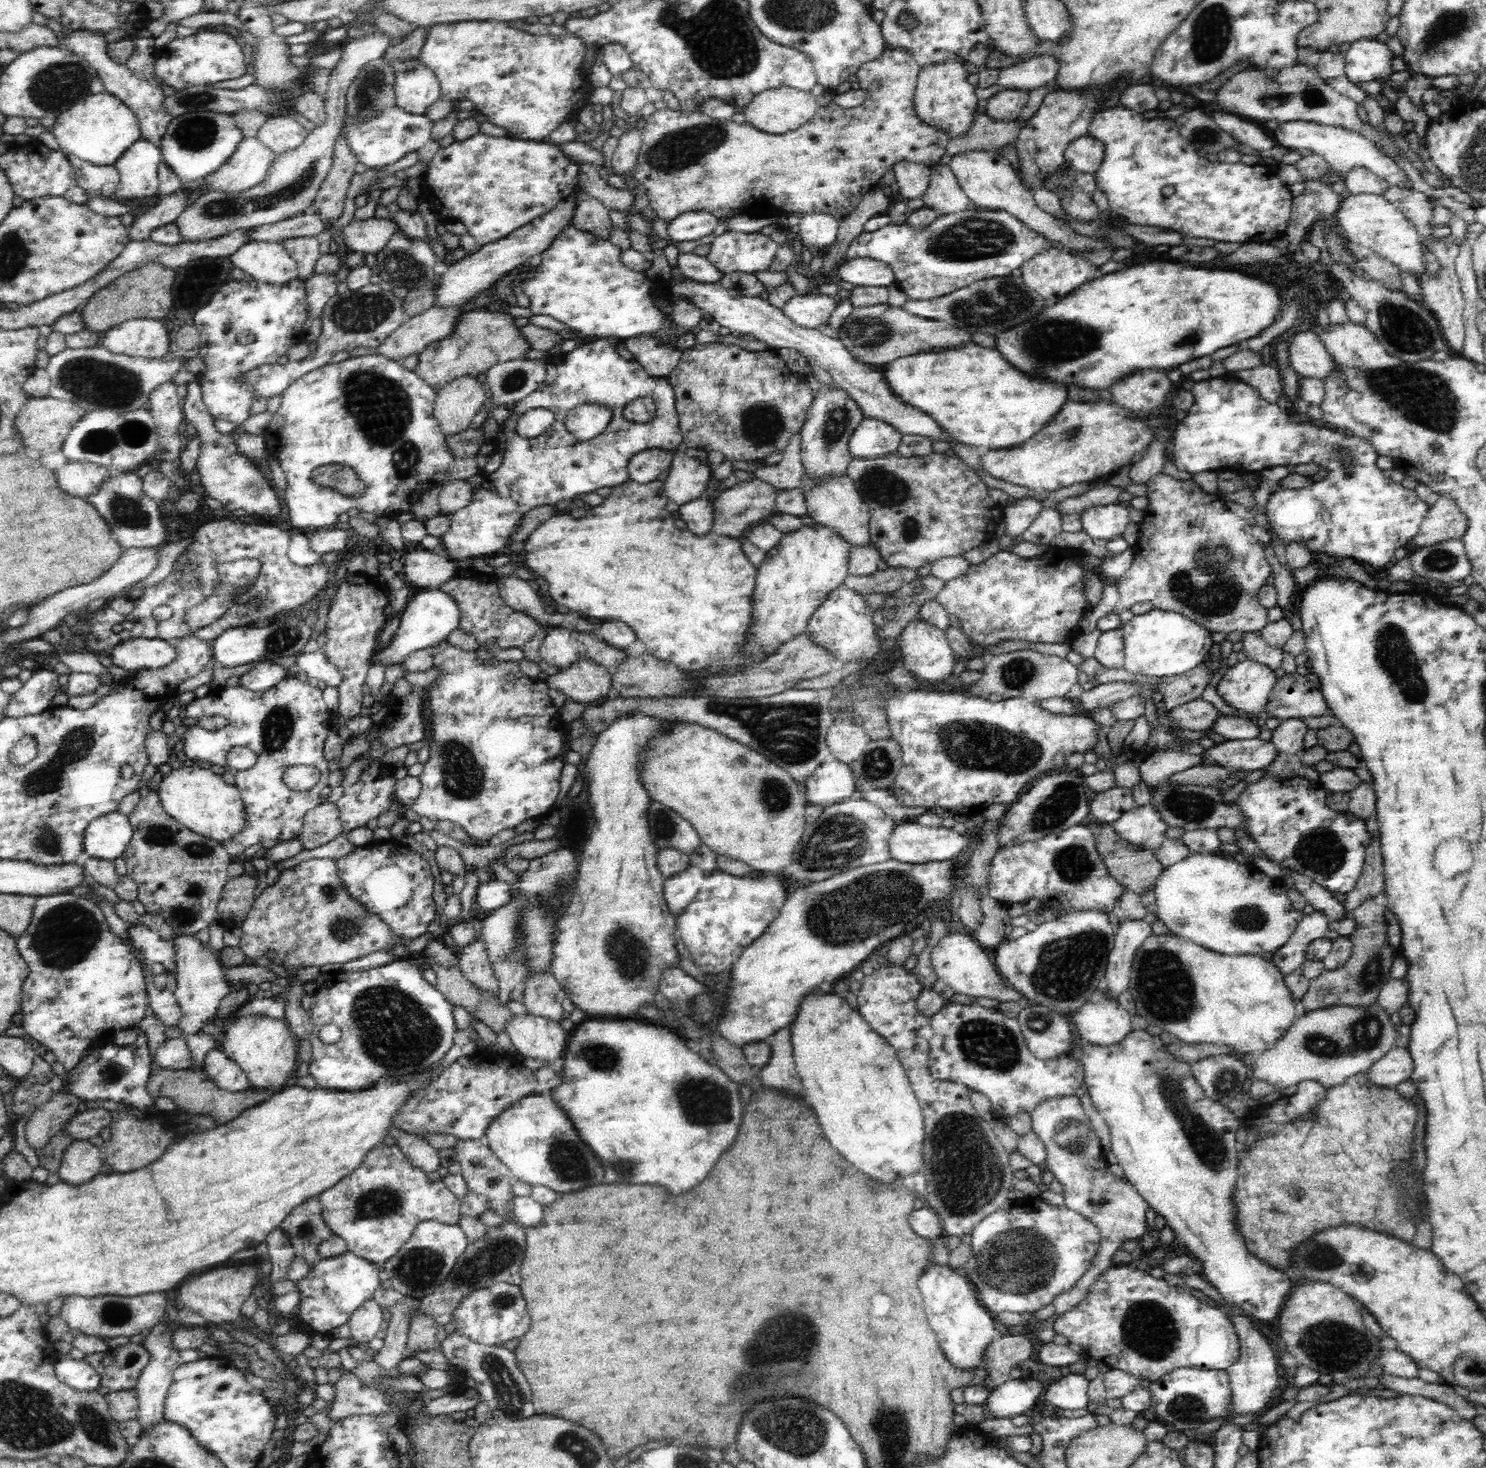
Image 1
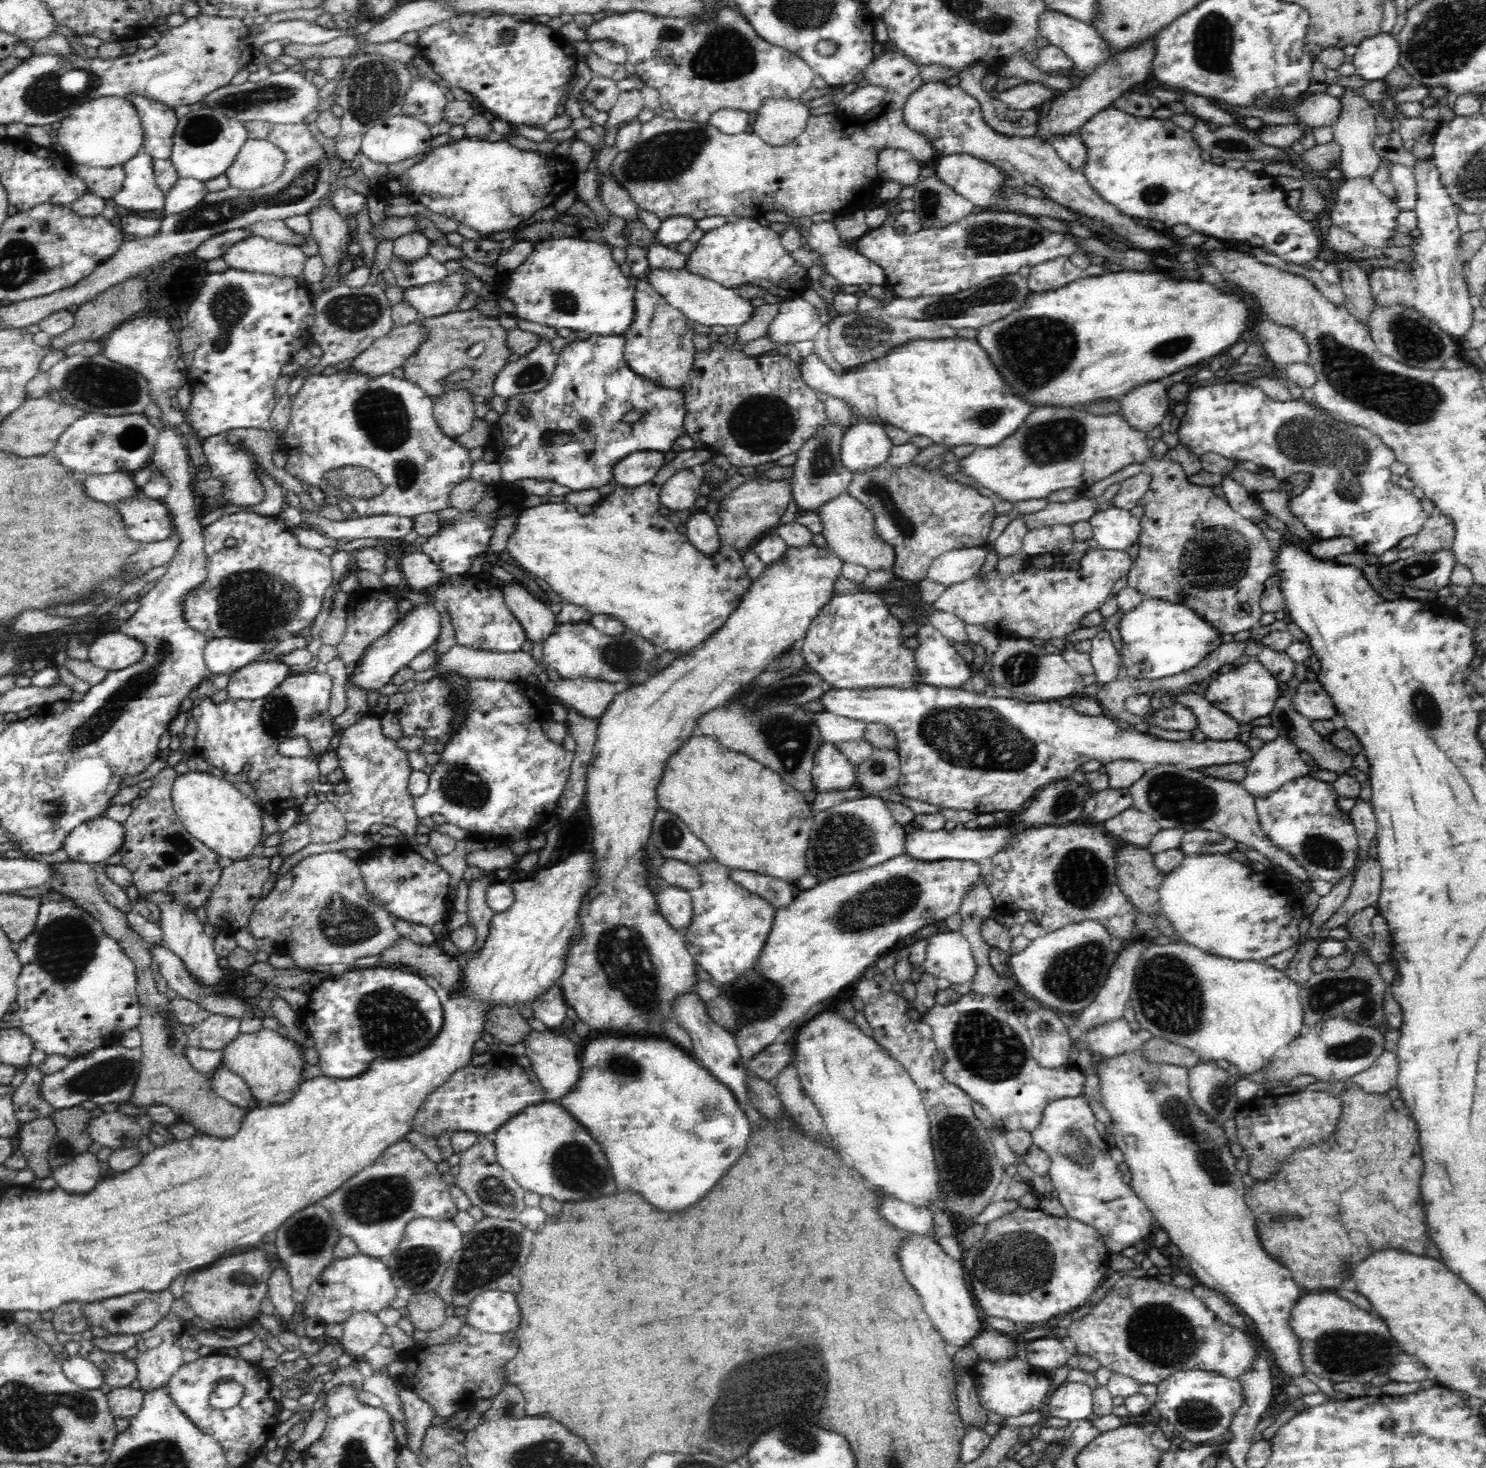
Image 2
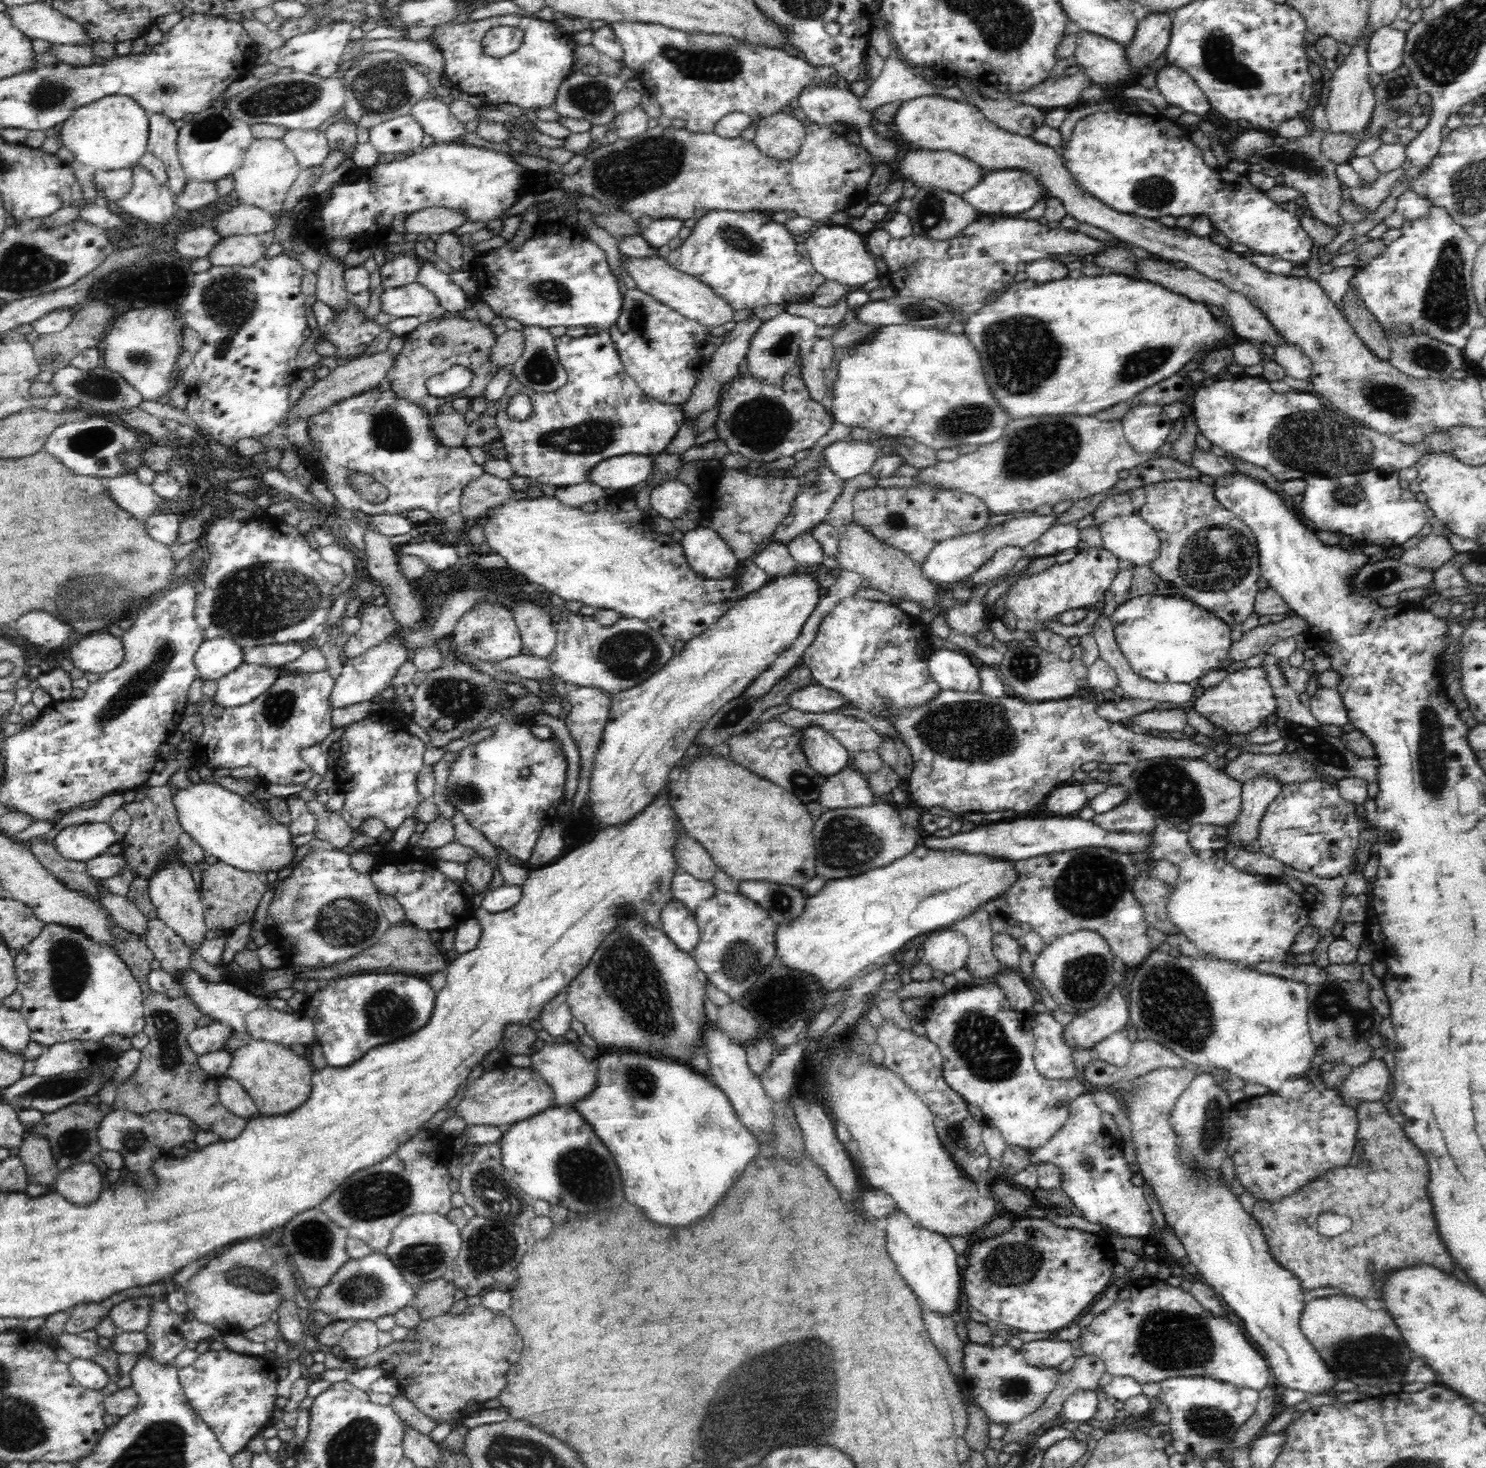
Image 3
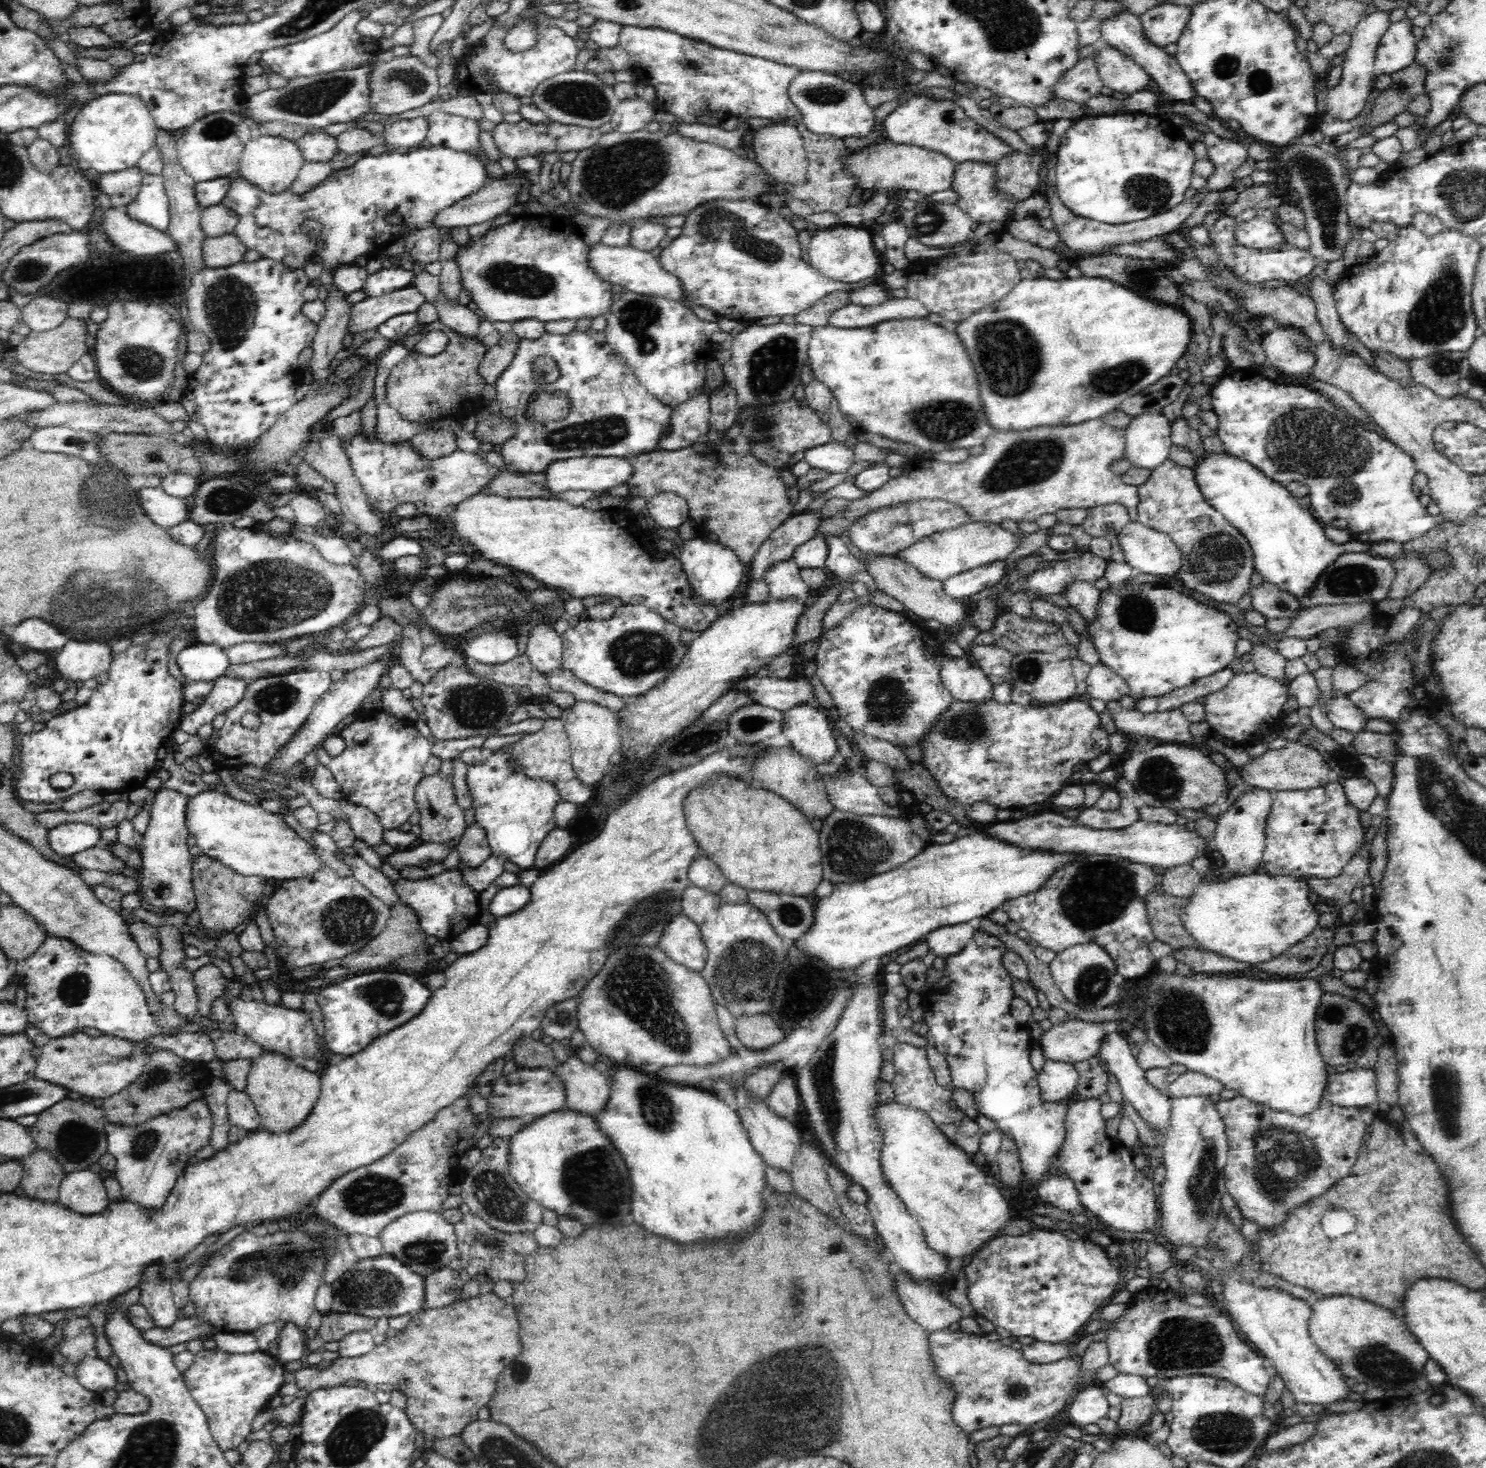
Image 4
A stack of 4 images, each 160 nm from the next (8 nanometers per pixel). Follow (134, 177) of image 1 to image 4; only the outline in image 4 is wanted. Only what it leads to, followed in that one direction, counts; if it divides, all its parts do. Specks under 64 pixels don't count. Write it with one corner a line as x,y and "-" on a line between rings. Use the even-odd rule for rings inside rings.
144,174
139,194
124,208
128,216
138,222
153,226
156,230
166,231
171,214
169,198
160,175

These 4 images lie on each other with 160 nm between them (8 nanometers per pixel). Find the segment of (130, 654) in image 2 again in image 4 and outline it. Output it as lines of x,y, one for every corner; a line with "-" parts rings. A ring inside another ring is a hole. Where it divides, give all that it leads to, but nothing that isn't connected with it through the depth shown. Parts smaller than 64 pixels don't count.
66,641
54,660
59,681
82,684
89,678
96,678
108,672
114,655
106,642

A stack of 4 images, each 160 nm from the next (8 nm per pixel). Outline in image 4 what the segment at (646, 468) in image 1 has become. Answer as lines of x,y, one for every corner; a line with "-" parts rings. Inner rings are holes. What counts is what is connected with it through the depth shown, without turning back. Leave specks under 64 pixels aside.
578,457
570,460
554,461
545,470
544,476
548,488
556,496
566,490
589,490
590,492
607,492
610,488
619,484
628,483
633,474
632,462
628,457

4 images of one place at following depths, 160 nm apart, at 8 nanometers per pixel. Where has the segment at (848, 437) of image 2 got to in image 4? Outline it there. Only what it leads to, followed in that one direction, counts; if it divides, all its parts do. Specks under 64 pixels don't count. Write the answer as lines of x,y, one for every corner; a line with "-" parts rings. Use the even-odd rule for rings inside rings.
834,440
805,450
803,458
812,468
821,468
832,474
843,472
850,476
854,472
853,450

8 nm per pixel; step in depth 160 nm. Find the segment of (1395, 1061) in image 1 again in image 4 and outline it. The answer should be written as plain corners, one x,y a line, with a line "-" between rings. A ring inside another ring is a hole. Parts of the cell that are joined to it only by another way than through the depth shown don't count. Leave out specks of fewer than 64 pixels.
1360,1067
1342,1069
1342,1072
1330,1074
1323,1098
1336,1106
1361,1106
1378,1103
1375,1070

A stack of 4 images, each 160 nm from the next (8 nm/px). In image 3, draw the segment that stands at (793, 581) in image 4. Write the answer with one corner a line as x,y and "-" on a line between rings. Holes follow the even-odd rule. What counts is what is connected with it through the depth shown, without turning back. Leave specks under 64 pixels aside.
770,541
758,552
754,563
768,575
769,580
795,574
800,566
790,555
788,546

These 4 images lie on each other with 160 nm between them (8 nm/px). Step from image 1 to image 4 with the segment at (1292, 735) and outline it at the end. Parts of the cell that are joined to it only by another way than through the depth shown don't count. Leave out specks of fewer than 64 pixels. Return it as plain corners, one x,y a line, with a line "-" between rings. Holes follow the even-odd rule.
1254,787
1244,792
1233,806
1216,818
1217,827
1212,838
1212,847
1216,848
1224,859
1221,871
1229,871
1233,876
1256,873
1258,864
1263,862
1265,826
1272,804
1270,790

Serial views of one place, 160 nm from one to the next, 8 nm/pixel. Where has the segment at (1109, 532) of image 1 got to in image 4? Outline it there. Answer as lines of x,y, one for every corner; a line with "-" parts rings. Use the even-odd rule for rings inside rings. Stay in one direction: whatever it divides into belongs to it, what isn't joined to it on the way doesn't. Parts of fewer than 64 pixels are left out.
1130,522
1112,538
1118,539
1120,547
1126,556
1125,563
1135,572
1155,574
1161,577
1174,577
1183,566
1183,553
1168,534
1160,533
1142,523

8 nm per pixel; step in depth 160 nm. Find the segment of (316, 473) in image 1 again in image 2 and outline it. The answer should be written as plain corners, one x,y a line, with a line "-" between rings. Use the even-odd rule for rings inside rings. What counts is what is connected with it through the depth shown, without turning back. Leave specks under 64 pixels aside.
346,466
328,470
324,474
324,481
341,493
357,499
374,498
383,490
382,482
378,477
362,467

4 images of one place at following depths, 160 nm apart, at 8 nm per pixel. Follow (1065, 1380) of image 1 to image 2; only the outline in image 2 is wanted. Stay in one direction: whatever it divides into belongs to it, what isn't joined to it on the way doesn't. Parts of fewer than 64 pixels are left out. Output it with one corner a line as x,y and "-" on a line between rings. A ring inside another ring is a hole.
1063,1382
1050,1396
1049,1416
1076,1421
1093,1412
1092,1388
1085,1383

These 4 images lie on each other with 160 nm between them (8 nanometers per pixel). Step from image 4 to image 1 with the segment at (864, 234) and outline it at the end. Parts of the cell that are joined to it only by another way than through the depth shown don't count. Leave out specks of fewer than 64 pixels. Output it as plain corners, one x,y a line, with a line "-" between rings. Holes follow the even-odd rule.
818,211
803,213
799,220
799,236
809,246
830,246
837,238
840,221
-
872,258
844,260
837,268
834,279
854,286
888,287
895,284
895,274
888,264

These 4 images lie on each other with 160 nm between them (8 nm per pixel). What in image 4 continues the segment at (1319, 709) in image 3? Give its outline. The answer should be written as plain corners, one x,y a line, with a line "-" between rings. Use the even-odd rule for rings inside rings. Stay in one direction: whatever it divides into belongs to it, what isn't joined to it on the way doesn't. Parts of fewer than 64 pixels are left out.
1336,697
1329,701
1326,717
1335,728
1344,728
1350,732
1366,731
1368,718
1364,717
1362,710
1354,706
1348,697

